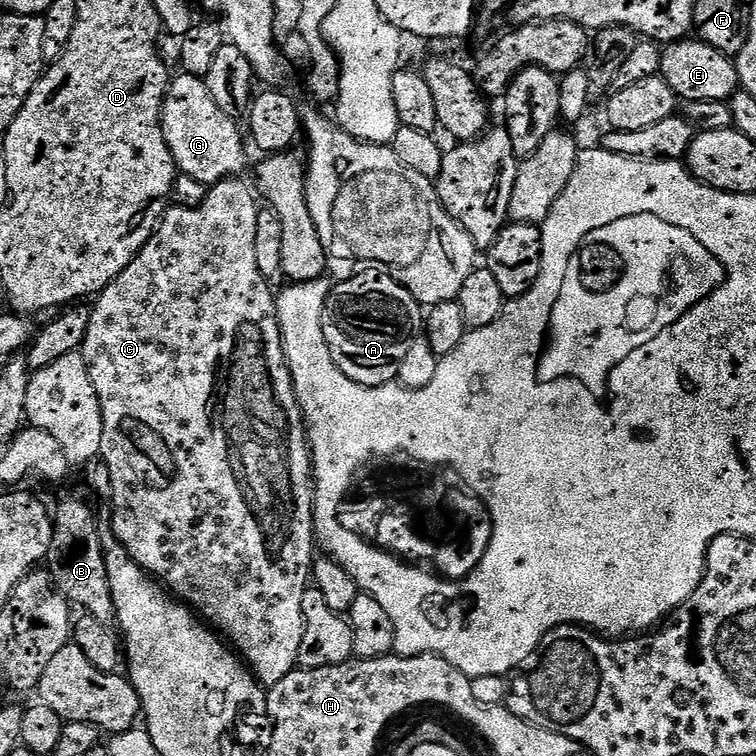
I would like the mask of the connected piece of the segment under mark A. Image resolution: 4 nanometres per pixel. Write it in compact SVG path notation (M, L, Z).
M372 266L360 270L357 276L331 285L320 325L332 361L354 382L367 388L377 388L396 380L413 336L422 324L422 306L391 274Z

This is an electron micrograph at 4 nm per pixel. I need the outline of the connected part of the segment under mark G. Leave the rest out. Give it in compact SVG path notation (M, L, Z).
M179 75L171 77L160 106L160 133L177 169L207 186L239 177L240 171L248 164L248 156L244 153L246 140L244 136L240 137L240 128L236 125L239 123L214 102L201 77Z

